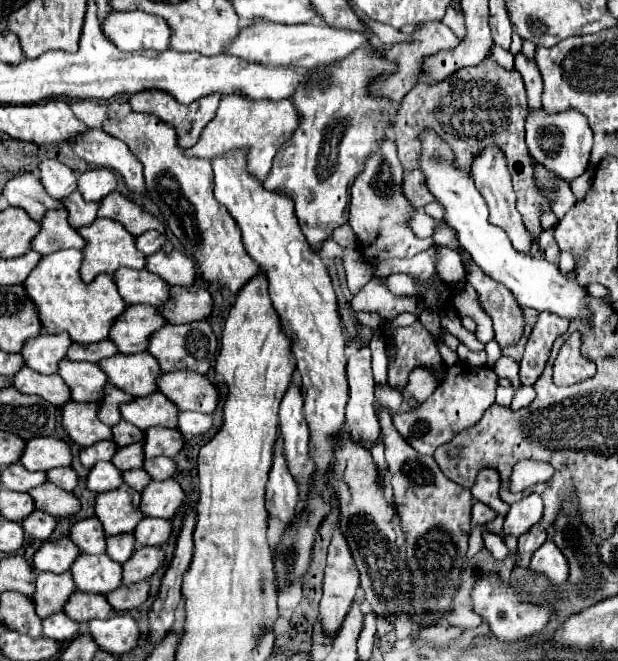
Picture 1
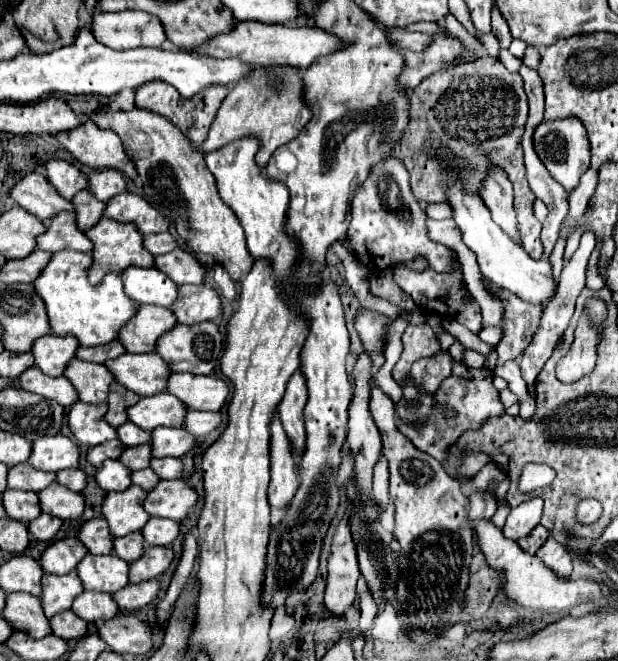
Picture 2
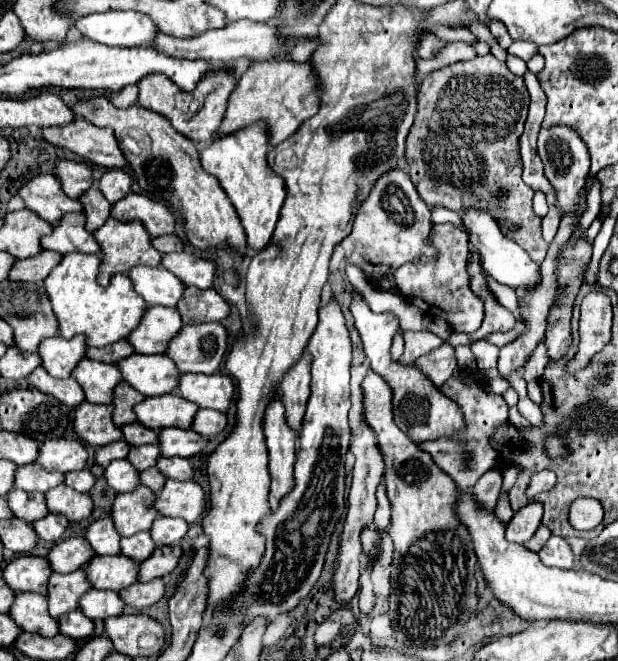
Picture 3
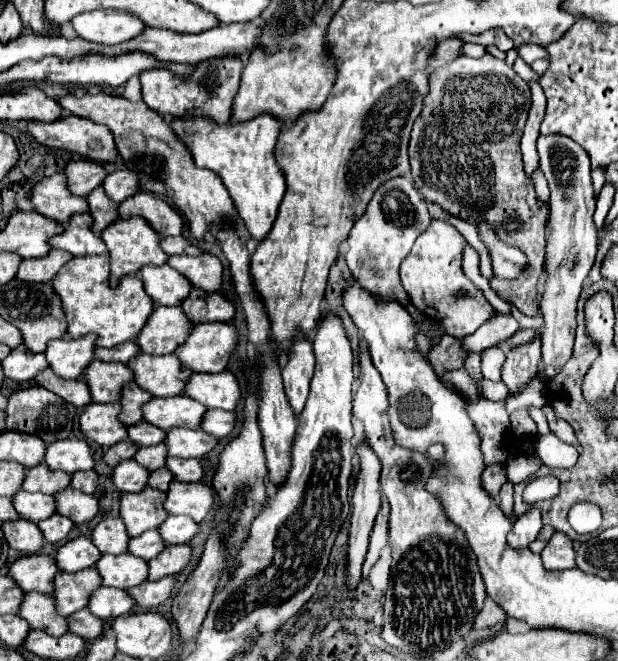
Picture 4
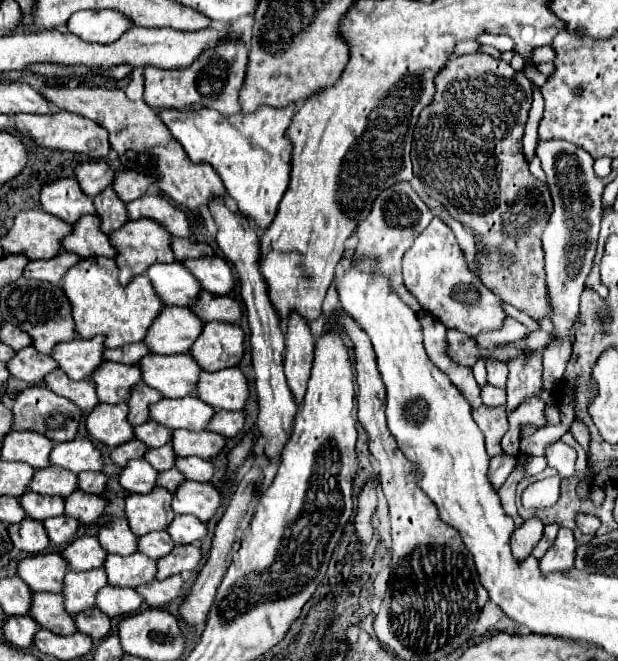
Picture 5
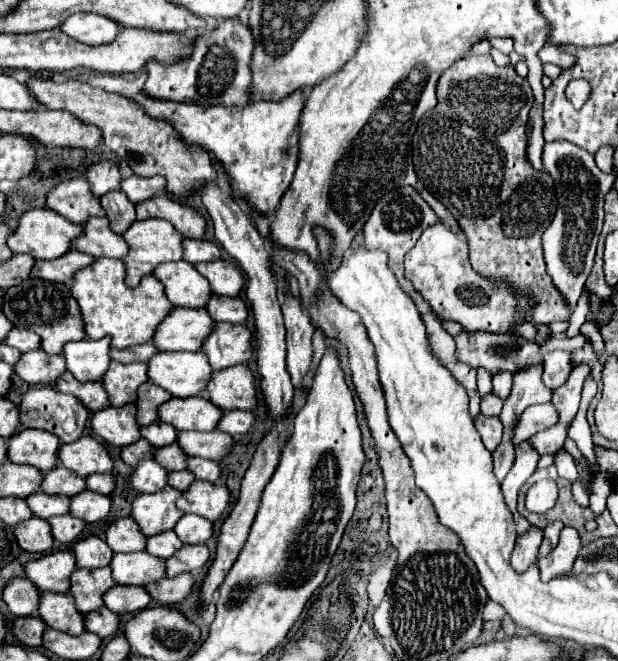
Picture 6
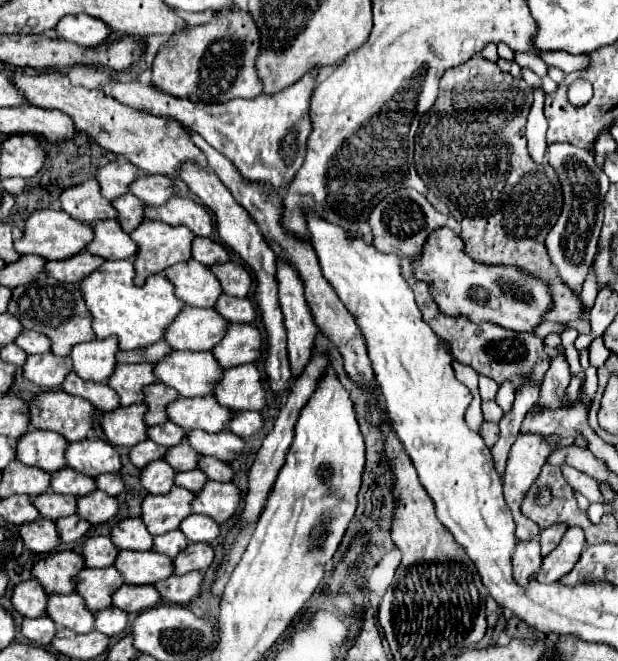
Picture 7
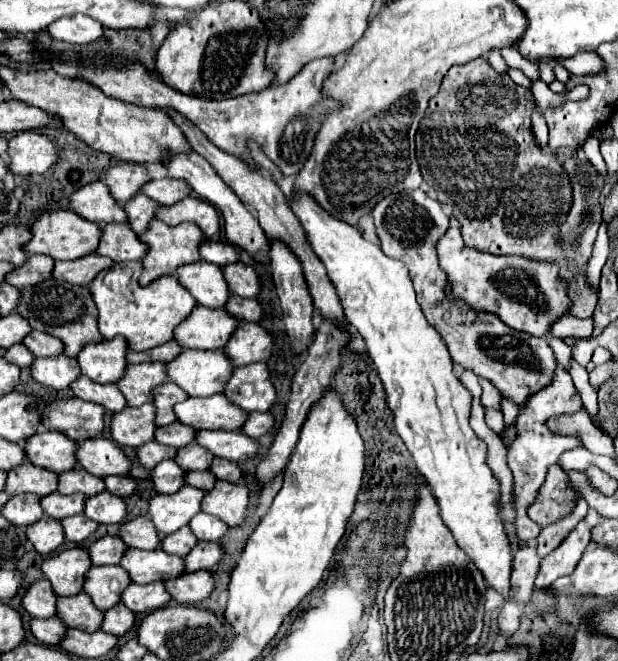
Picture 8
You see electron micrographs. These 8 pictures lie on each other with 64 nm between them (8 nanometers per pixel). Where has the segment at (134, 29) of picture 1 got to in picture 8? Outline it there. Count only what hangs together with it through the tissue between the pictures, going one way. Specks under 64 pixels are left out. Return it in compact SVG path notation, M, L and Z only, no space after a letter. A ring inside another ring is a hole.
M76 14L52 22L48 26L48 34L52 39L68 44L92 44L104 36L104 28L98 20L86 14Z

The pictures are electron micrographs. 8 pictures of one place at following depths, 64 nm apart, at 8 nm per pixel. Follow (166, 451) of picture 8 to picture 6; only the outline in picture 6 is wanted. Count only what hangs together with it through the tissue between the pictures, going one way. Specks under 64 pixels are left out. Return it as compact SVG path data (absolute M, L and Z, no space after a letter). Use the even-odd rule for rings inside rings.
M140 438L138 442L124 446L122 452L120 452L120 458L122 458L128 466L136 466L140 460L152 458L152 454L154 454L154 448L152 448L144 438Z

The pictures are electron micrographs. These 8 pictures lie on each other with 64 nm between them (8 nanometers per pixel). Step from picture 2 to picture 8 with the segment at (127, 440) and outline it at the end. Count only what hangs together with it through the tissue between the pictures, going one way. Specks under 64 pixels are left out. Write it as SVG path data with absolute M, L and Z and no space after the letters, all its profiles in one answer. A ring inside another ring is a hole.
M172 422L168 426L156 428L156 442L168 444L168 446L174 446L174 448L182 448L182 446L186 446L194 440L194 434L196 434L194 428L180 424L180 422Z

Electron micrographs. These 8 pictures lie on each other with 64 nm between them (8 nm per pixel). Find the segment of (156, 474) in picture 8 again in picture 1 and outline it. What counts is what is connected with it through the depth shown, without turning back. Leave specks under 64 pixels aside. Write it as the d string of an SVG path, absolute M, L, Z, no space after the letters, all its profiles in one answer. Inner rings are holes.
M112 462L94 464L86 476L86 488L90 492L108 492L122 486L122 472Z

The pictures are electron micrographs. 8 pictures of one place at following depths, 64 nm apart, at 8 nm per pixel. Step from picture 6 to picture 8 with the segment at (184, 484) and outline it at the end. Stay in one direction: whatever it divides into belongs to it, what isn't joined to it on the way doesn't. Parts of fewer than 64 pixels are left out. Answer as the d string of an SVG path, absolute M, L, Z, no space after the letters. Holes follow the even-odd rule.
M204 470L204 472L186 472L184 474L184 482L188 486L194 486L194 488L200 488L200 490L210 490L216 482L216 478L212 476L212 472Z

